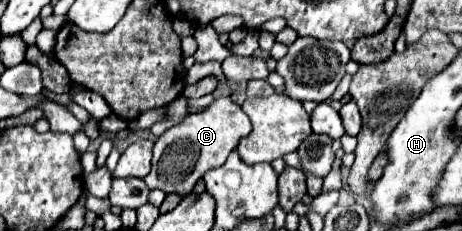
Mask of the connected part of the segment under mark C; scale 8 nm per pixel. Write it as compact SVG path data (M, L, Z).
M218 98L202 112L188 114L180 124L166 130L154 144L152 170L144 178L148 188L160 188L166 194L188 196L196 182L212 168L222 166L228 154L238 146L240 138L250 134L248 116L230 98Z

